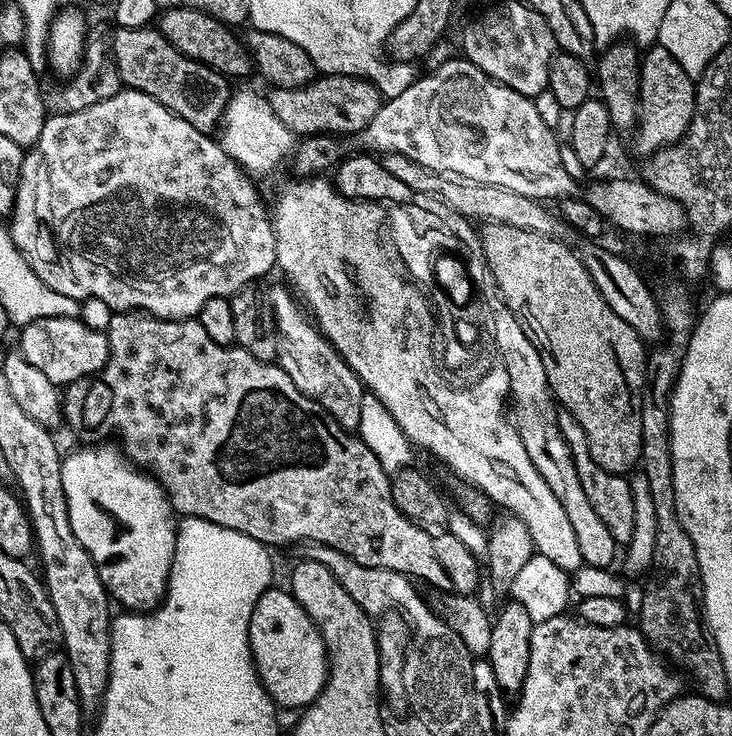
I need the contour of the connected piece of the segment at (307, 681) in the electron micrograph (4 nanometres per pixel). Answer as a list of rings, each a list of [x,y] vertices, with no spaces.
[[[273,586],[262,594],[262,598],[258,598],[254,614],[250,614],[248,641],[252,651],[252,663],[256,665],[262,686],[267,690],[273,704],[281,709],[303,710],[316,701],[328,680],[328,649],[325,648],[323,636],[311,620],[310,614],[296,601],[291,591],[283,590],[279,586]]]

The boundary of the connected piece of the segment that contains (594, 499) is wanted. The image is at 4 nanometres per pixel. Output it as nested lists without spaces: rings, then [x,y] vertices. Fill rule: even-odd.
[[[560,410],[557,411],[556,417],[562,438],[570,446],[574,466],[578,466],[578,479],[582,482],[582,490],[586,490],[586,498],[590,498],[590,506],[594,506],[598,518],[606,522],[606,530],[610,530],[617,545],[627,546],[634,533],[634,495],[631,494],[629,477],[619,472],[602,470],[602,466],[594,462],[594,454],[590,454],[590,442],[586,438],[586,430],[582,430],[574,414]]]

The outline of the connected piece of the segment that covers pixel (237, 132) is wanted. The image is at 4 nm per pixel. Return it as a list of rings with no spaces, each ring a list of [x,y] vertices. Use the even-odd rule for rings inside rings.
[[[240,88],[237,92],[235,89],[229,95],[228,105],[224,107],[224,119],[218,128],[219,132],[218,143],[222,146],[222,150],[226,150],[230,158],[234,158],[245,172],[256,178],[270,175],[287,156],[289,159],[294,152],[294,133],[288,129],[286,122],[282,122],[282,118],[278,118],[278,114],[274,114],[267,95],[259,96],[252,88]]]

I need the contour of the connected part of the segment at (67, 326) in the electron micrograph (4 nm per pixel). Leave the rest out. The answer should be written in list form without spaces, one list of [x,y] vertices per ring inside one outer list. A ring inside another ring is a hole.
[[[63,316],[62,318],[38,318],[34,322],[23,325],[19,329],[20,344],[18,351],[24,355],[28,362],[33,363],[50,382],[58,386],[72,384],[75,380],[80,380],[83,376],[92,376],[103,373],[104,364],[108,361],[108,334],[107,331],[91,329],[90,326],[83,323],[80,318],[74,316]]]

